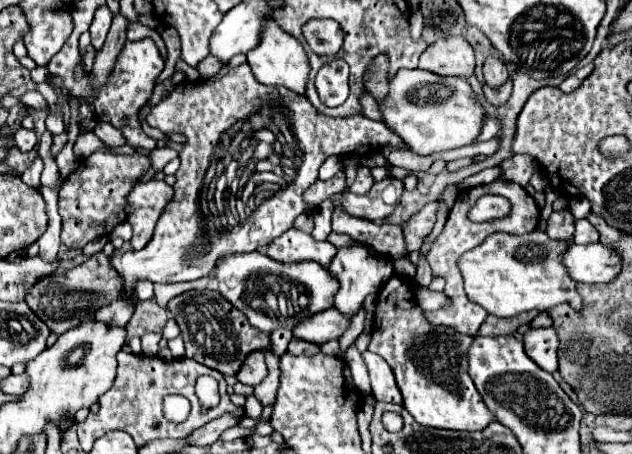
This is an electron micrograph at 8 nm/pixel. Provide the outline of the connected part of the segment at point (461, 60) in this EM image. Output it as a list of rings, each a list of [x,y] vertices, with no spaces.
[[[463,37],[437,39],[419,57],[419,69],[467,79],[475,71],[473,47]]]

